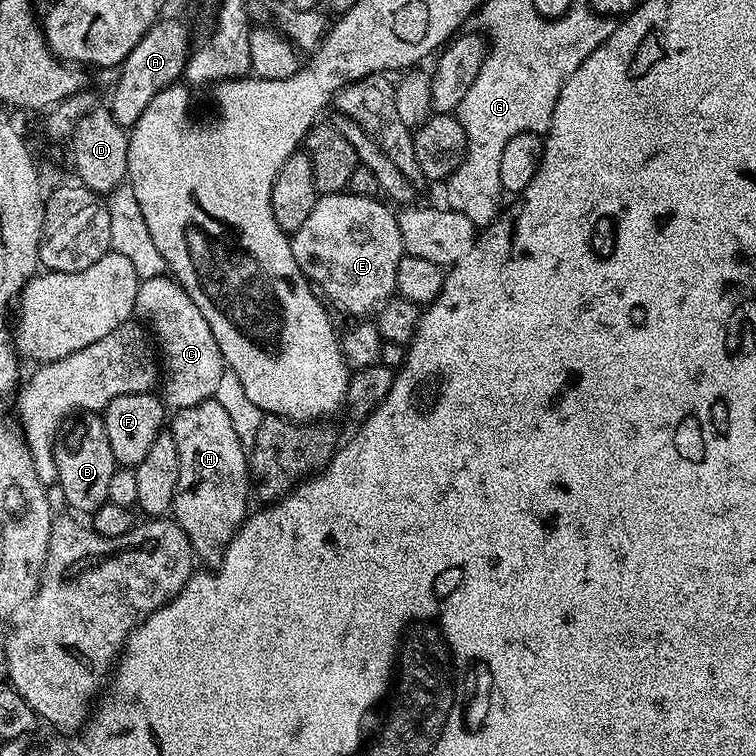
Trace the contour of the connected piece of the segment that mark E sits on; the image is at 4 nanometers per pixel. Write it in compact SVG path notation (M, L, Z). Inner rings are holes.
M347 190L329 196L321 195L306 222L302 222L302 226L298 226L298 230L290 236L294 262L298 262L305 276L325 297L328 295L340 307L337 309L341 313L352 318L371 317L381 304L390 299L396 291L398 262L406 254L396 221L397 213L387 203L384 205L380 202L376 198L356 196Z

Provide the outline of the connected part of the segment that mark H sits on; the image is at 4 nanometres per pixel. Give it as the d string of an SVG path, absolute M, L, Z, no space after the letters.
M213 398L203 400L198 406L179 409L171 417L170 431L178 446L178 490L174 494L171 515L182 526L186 538L192 543L192 551L204 560L219 561L224 548L234 538L234 534L244 525L249 515L248 496L250 500L250 473L248 471L249 453L238 442L238 433L230 423L226 410L218 406Z

